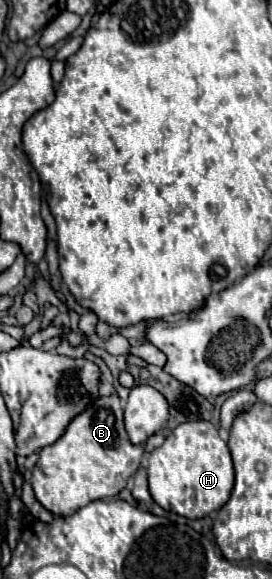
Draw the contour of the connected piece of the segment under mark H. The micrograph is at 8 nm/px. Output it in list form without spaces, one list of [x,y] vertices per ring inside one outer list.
[[[189,421],[189,423],[177,425],[175,431],[167,435],[163,445],[149,453],[147,475],[149,475],[149,493],[155,499],[155,503],[187,519],[203,519],[211,511],[219,511],[229,501],[229,495],[233,489],[231,453],[227,449],[227,443],[219,437],[217,427],[211,425],[209,421]]]

